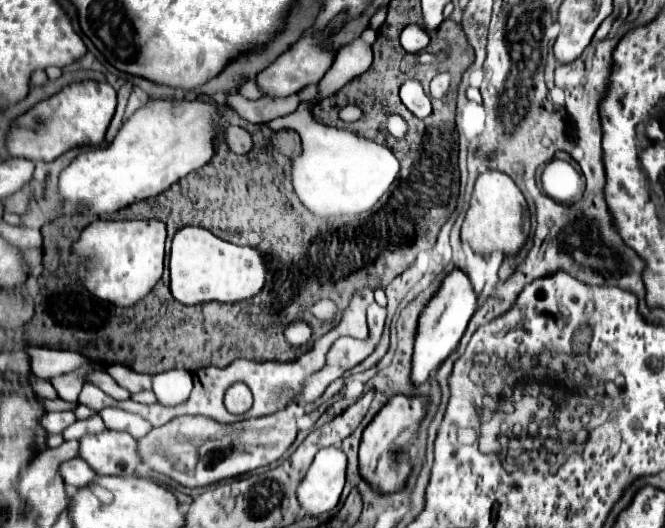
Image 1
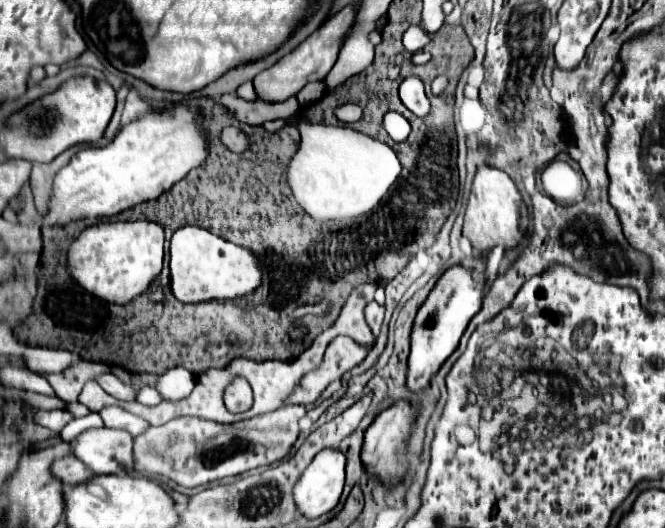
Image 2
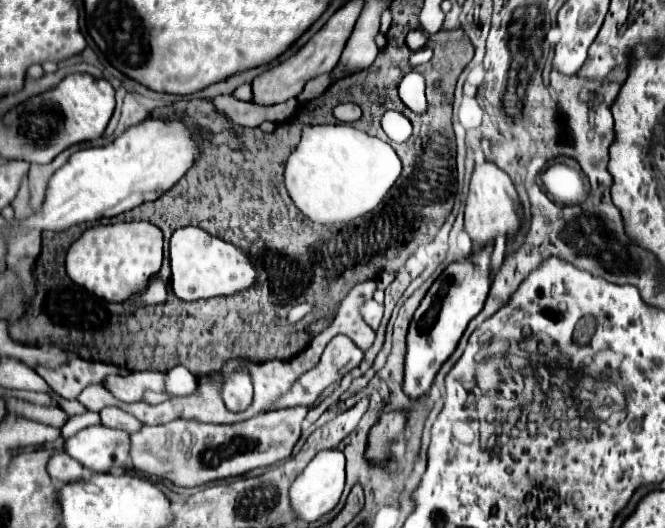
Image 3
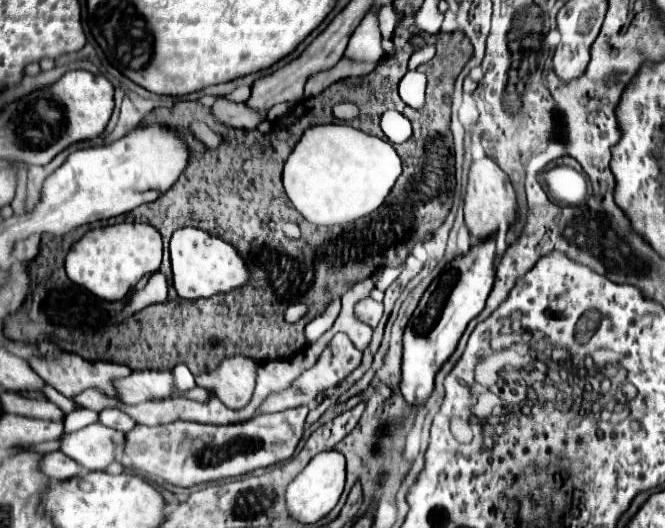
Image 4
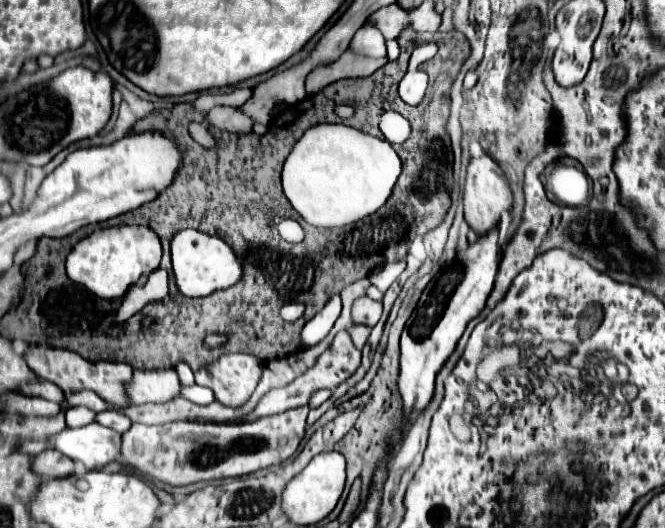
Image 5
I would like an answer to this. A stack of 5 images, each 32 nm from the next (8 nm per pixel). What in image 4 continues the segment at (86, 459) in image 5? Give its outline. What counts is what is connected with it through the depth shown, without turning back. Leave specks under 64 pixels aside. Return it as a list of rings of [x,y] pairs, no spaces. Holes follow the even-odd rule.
[[[98,422],[58,438],[58,450],[76,460],[81,472],[104,471],[112,462],[124,462],[124,432]]]

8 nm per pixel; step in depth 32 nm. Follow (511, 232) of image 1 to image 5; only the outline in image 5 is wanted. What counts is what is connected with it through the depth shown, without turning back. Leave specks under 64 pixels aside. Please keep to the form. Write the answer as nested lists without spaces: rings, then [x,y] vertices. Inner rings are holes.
[[[488,154],[470,158],[466,170],[466,184],[464,184],[464,218],[470,224],[470,228],[476,234],[484,234],[496,224],[500,224],[502,212],[510,208],[512,208],[512,192],[500,166]]]

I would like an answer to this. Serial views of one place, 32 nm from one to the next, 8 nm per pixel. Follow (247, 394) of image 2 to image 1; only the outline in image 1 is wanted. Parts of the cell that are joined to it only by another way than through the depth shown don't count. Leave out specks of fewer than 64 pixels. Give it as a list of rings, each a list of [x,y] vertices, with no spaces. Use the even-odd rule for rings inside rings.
[[[236,382],[226,390],[224,405],[232,414],[243,414],[250,409],[252,402],[252,392],[244,382]]]

